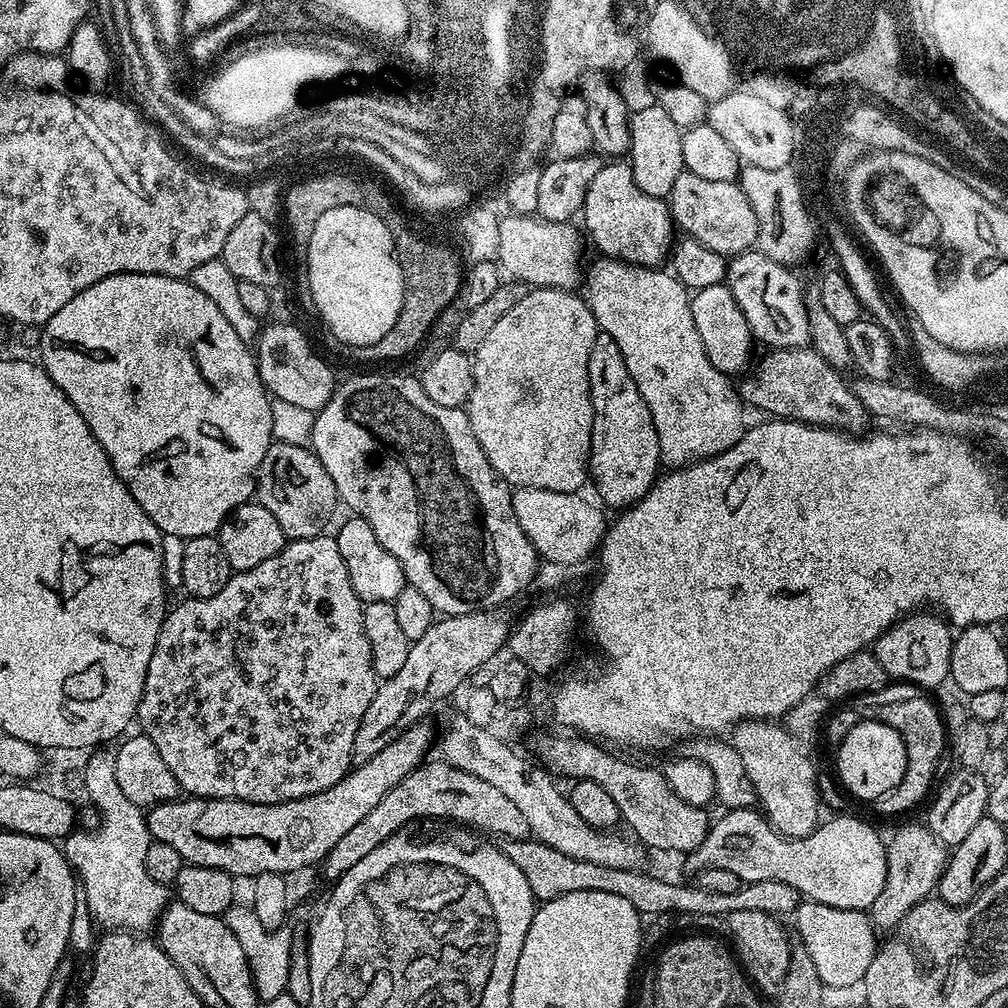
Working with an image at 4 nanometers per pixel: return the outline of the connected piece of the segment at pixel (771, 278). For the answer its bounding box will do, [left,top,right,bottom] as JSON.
[725,249,809,349]

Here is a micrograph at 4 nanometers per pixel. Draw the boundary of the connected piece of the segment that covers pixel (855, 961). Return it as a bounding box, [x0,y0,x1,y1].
[792,900,878,988]

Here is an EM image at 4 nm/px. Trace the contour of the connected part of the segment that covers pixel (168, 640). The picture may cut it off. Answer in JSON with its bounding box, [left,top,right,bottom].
[138,534,378,804]

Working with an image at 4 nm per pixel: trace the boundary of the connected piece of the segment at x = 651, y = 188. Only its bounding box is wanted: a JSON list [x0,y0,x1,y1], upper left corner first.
[628,102,685,197]

